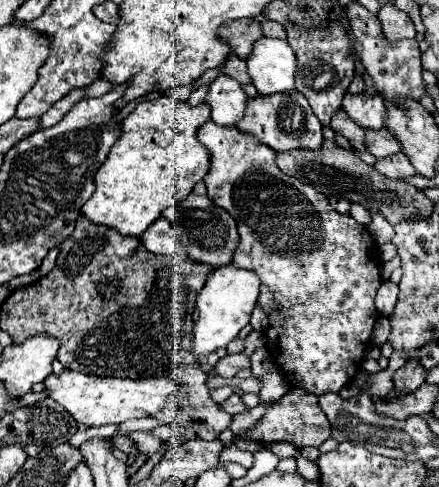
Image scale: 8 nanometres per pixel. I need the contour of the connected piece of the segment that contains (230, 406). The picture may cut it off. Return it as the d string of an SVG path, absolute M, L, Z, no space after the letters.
M235 393L232 394L229 399L224 401L224 403L221 403L220 406L224 409L224 411L231 415L249 410L249 408L241 401L240 396Z

